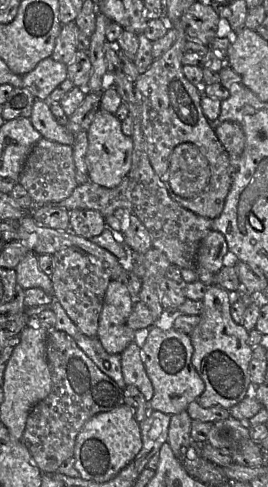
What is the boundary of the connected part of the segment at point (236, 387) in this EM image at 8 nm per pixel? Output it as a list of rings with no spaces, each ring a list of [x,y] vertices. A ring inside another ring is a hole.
[[[212,284],[207,287],[202,301],[204,309],[199,315],[200,322],[189,335],[193,346],[191,362],[205,385],[196,401],[204,408],[221,406],[230,409],[248,395],[251,385],[248,367],[252,348],[247,344],[248,331],[233,320],[226,289]]]

